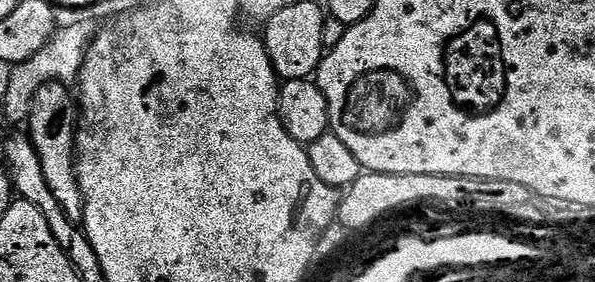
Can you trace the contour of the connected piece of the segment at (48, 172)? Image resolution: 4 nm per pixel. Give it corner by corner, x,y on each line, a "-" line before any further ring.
47,83
38,89
30,117
26,124
38,161
42,161
42,174
46,176
46,186
54,193
54,201
62,205
66,217
79,224
84,218
84,198
80,179
76,175
76,133
78,130
78,103
70,92
69,84

